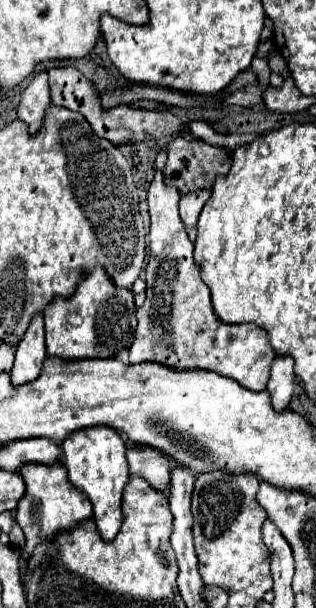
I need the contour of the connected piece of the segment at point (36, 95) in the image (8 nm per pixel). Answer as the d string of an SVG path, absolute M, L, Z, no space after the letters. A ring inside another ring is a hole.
M37 73L33 77L31 85L23 91L19 111L17 111L19 119L29 125L31 135L39 133L43 119L45 119L45 111L49 105L51 105L51 95L49 95L47 73Z

